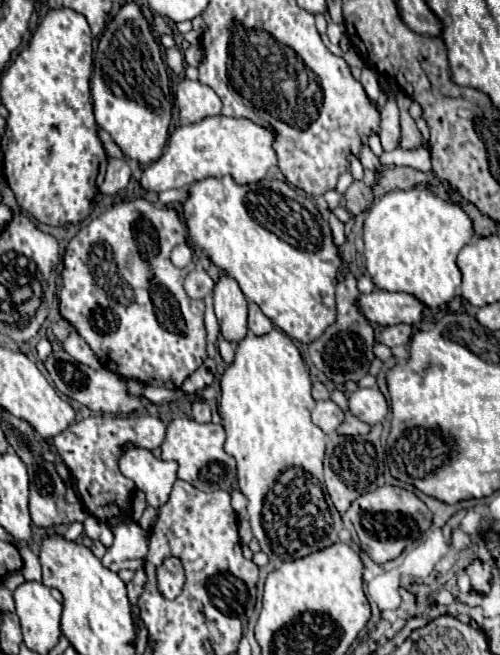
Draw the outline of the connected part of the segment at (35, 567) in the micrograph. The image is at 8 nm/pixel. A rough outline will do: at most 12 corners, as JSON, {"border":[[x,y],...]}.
{"border":[[14,544],[22,556],[26,580],[40,580],[38,556],[28,546]]}

